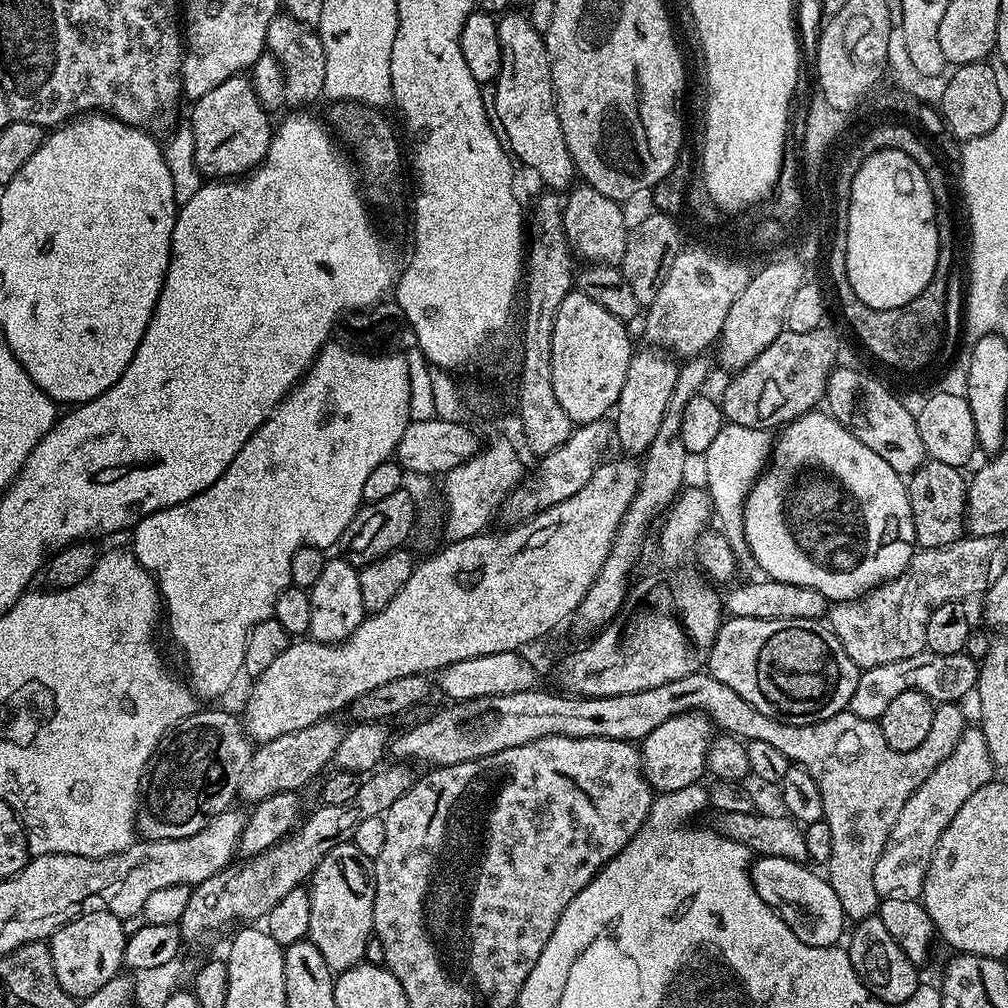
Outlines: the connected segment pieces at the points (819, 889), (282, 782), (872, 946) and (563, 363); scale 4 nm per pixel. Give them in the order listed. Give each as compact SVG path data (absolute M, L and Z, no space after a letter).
M761 856L750 868L754 890L758 898L762 898L762 902L766 902L766 906L774 909L784 919L786 926L794 930L798 939L806 942L806 946L830 948L839 945L845 935L844 924L846 925L842 902L838 902L838 894L834 894L821 873L819 876L818 873L811 872L816 870L804 867L808 866L798 860Z
M327 719L261 743L252 753L246 774L242 774L239 799L250 800L249 803L255 804L274 794L299 791L335 757L344 733L336 722Z
M879 915L861 920L853 928L856 929L853 930L852 937L851 932L847 937L848 944L846 940L846 951L860 981L885 1006L898 1006L906 1002L906 998L910 998L922 983L922 977L916 973L919 972L917 965L912 964L906 954L902 954L902 946L890 938L890 930L882 926Z
M578 290L571 291L558 306L552 339L554 394L562 410L577 425L603 420L615 409L634 351L624 328L625 321L614 318L610 310L602 310L594 298L586 298Z

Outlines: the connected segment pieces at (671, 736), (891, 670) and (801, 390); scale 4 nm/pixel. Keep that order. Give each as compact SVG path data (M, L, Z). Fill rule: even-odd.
M685 714L662 722L662 726L643 740L640 748L644 779L660 794L693 787L699 781L696 779L705 775L708 746L713 736L713 725L703 714Z
M925 650L899 662L863 669L848 710L856 717L877 721L894 698L910 691L924 693L929 700L938 704L961 701L966 694L971 695L975 691L979 676L977 661L967 656L964 652L958 655L936 655Z
M818 327L806 334L780 332L758 358L729 379L722 399L723 419L738 426L773 430L813 411L823 401L830 374L838 364L836 340L824 331Z

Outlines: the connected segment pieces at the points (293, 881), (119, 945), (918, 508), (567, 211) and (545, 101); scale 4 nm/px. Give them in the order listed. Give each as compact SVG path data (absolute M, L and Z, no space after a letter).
M392 762L389 768L383 768L373 771L367 778L361 779L358 795L350 802L346 802L346 806L326 806L325 804L316 806L308 817L307 815L303 817L299 827L289 832L283 840L277 841L272 848L266 849L257 856L241 859L239 861L241 864L233 862L218 874L206 878L206 882L195 885L190 894L190 902L186 902L186 910L178 925L181 941L185 945L196 944L199 940L206 939L211 932L218 931L219 928L228 928L231 924L239 925L241 922L263 921L268 912L274 910L274 906L278 906L278 902L282 902L282 898L286 898L286 894L290 894L290 890L301 887L311 877L318 862L322 862L322 858L326 858L326 854L330 854L330 850L334 850L334 846L351 841L354 830L358 830L358 822L366 822L366 818L371 816L383 816L390 806L394 806L394 802L398 802L398 798L402 798L402 794L406 794L406 790L410 790L410 786L414 782L414 775L412 776L411 770L408 769L411 767L407 763Z
M95 912L63 924L50 938L54 974L73 998L83 998L102 990L110 978L121 975L124 963L125 925L114 914Z
M925 459L924 465L907 477L908 497L910 498L910 514L914 522L914 534L920 548L941 548L953 544L965 535L964 507L968 501L965 473L954 466L946 466L946 462Z
M585 183L573 187L567 196L568 201L565 199L562 207L565 234L571 251L588 264L618 266L626 254L630 231L630 224L624 221L624 212L620 209L623 207L617 201L606 198L606 194L598 194L598 190Z
M505 11L497 23L500 69L491 89L490 108L495 119L496 116L500 119L499 131L511 155L519 163L521 160L530 171L536 172L537 178L545 184L545 189L568 190L573 187L578 173L566 146L566 138L562 138L544 37L541 32L534 30L534 26L530 26L523 11L512 11Z

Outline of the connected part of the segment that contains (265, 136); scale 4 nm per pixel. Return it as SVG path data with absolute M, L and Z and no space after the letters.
M241 74L226 78L214 90L202 94L200 100L195 101L192 107L192 121L190 127L194 134L194 162L198 166L201 177L212 182L223 182L229 178L239 178L251 173L259 166L268 153L274 131L270 113L258 102L258 94L254 94L254 86L247 75Z

